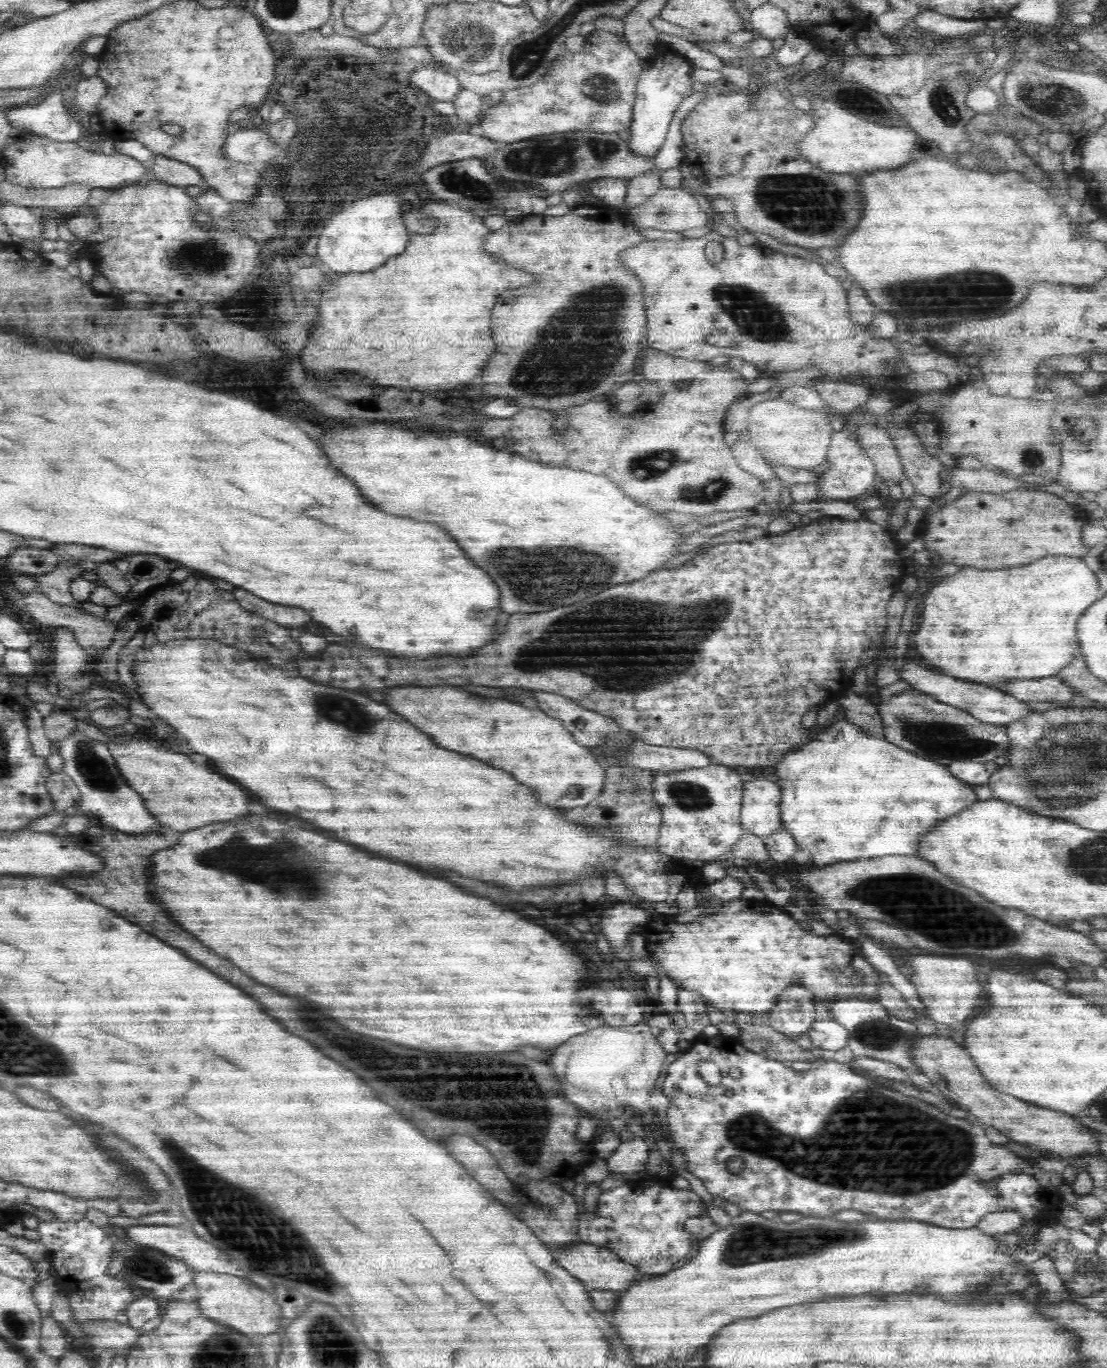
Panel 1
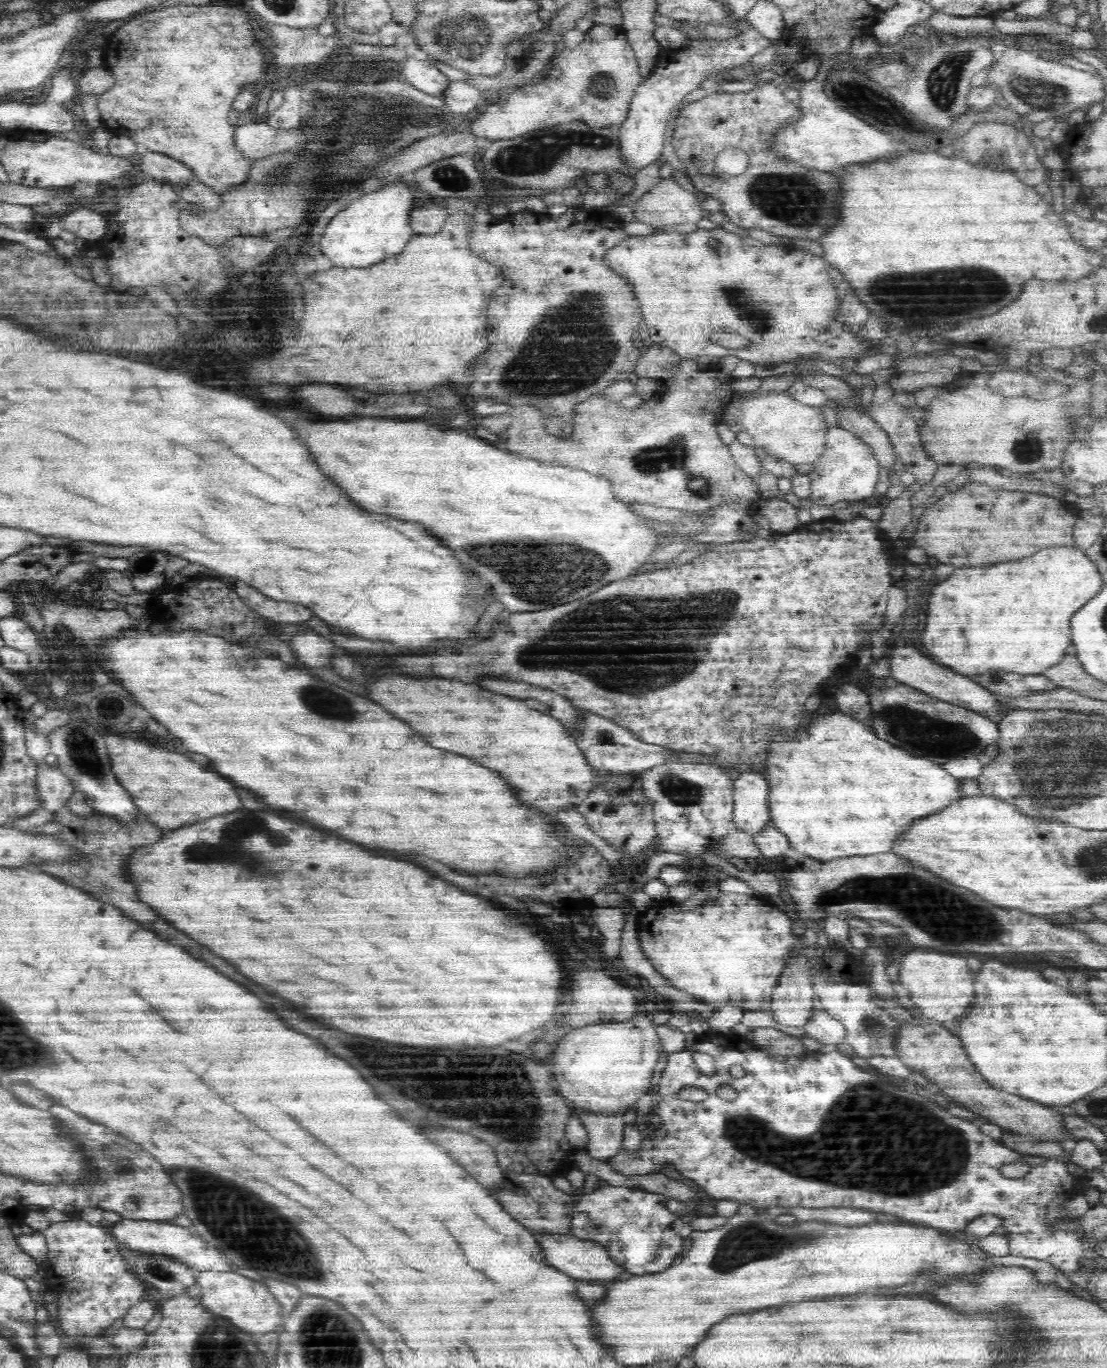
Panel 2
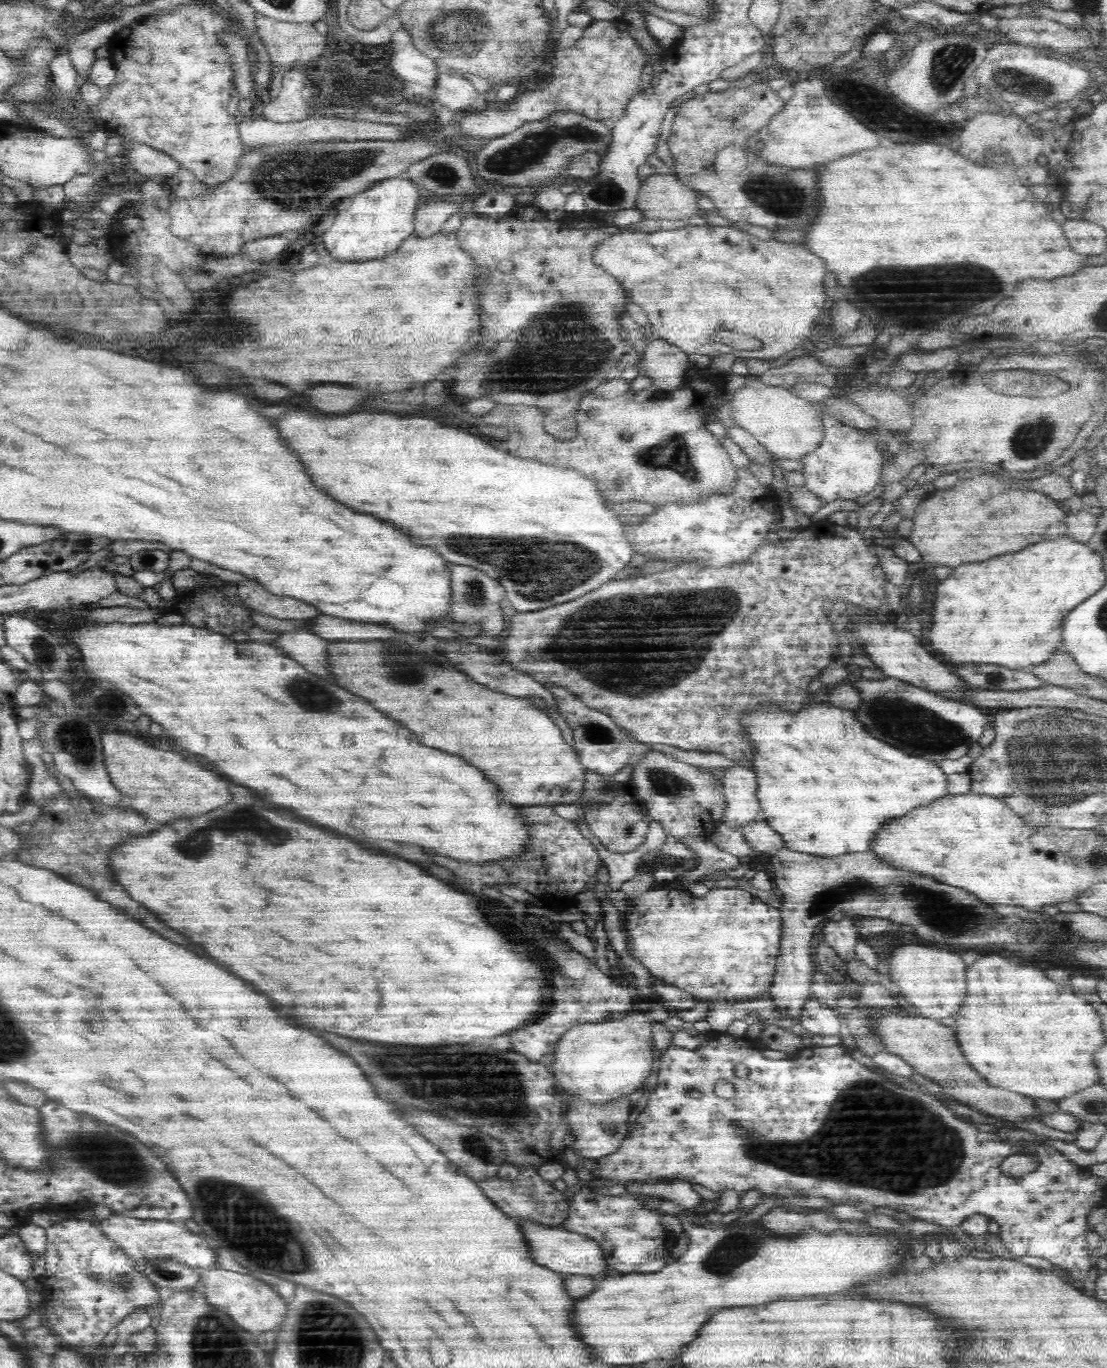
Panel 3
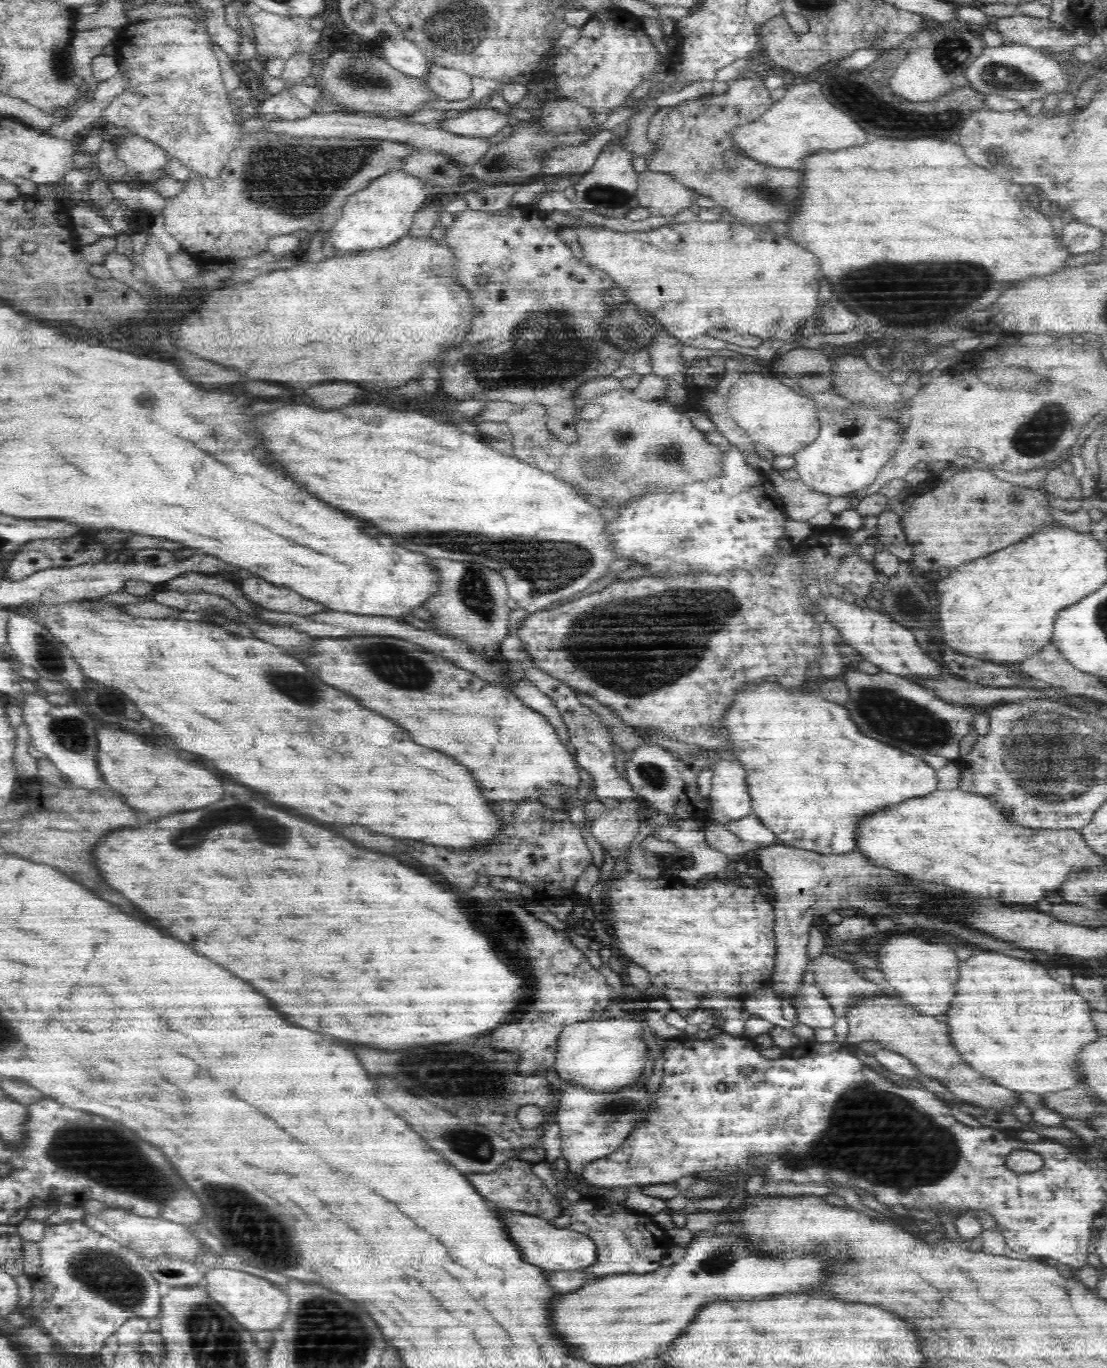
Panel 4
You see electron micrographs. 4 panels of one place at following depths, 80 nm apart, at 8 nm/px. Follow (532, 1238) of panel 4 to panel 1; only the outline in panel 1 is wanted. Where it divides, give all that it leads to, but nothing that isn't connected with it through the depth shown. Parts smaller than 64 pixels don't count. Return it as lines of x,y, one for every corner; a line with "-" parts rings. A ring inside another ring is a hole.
578,1240
569,1241
568,1244
549,1247
552,1250
554,1263
562,1266
564,1270
570,1272
574,1278
584,1282
586,1290
600,1288
600,1290
622,1290
626,1288
634,1278
640,1278
634,1267
620,1261
611,1250
602,1246
590,1243
584,1243

